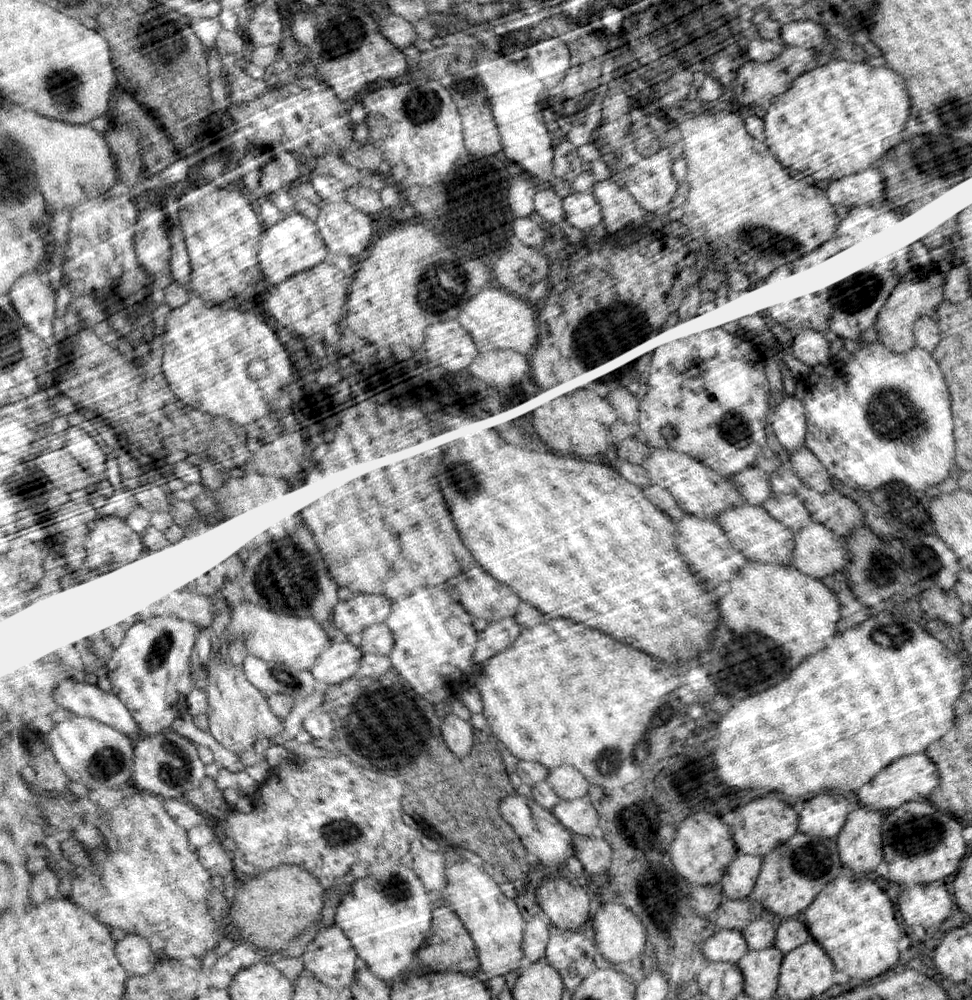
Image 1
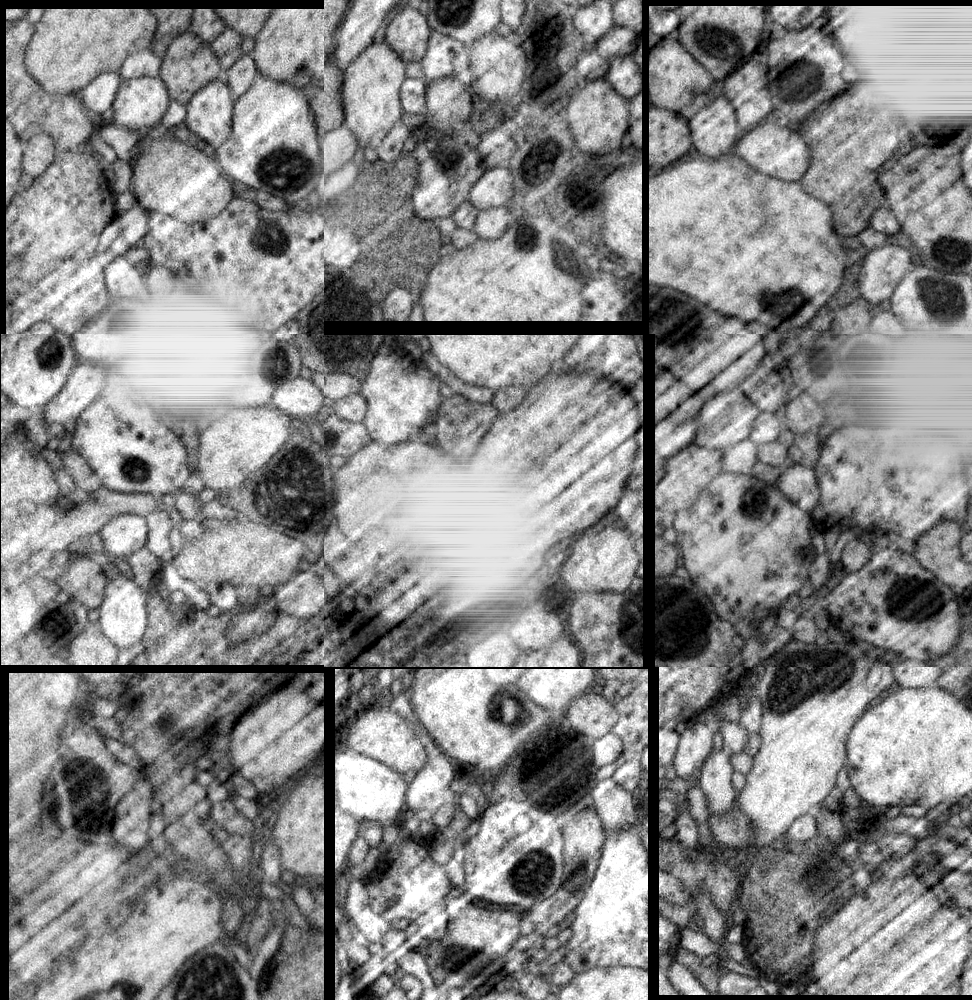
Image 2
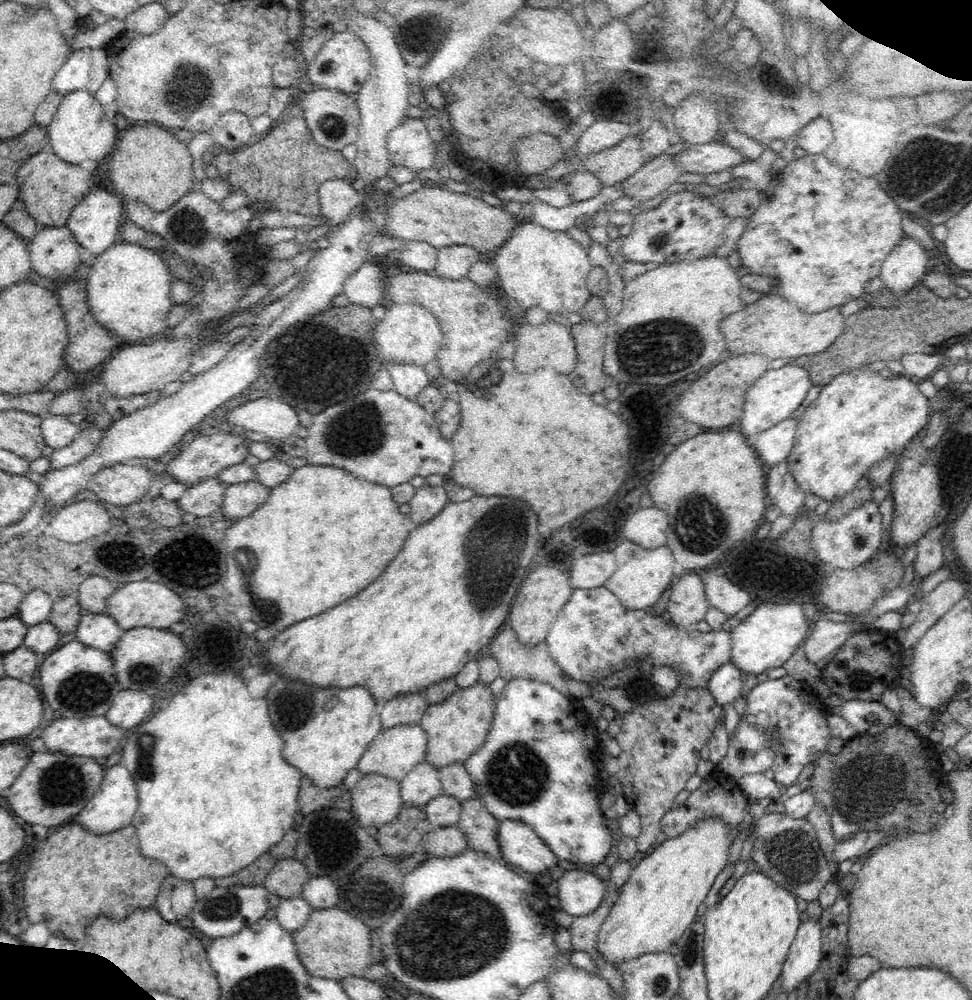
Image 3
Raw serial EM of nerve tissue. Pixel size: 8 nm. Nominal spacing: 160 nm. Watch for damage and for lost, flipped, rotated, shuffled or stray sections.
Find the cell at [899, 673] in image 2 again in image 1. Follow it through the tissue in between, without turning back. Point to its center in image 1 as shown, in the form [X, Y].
[866, 187]

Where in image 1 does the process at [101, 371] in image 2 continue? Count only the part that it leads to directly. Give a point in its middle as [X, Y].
[87, 700]

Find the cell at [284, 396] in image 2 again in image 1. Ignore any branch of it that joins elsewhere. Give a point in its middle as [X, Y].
[341, 661]

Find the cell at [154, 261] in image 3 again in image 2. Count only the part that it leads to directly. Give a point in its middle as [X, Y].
[275, 146]

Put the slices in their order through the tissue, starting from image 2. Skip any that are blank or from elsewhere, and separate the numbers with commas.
2, 1, 3

